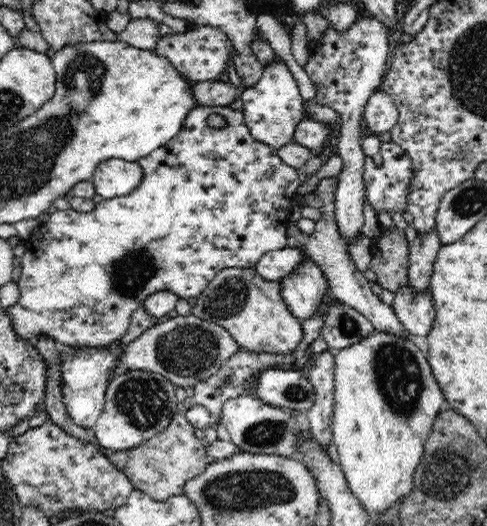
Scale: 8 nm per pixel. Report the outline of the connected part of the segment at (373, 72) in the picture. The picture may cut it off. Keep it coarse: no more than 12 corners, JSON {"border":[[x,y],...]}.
{"border":[[330,26],[303,66],[342,118],[334,219],[347,246],[366,202],[361,118],[380,90],[390,31]]}

